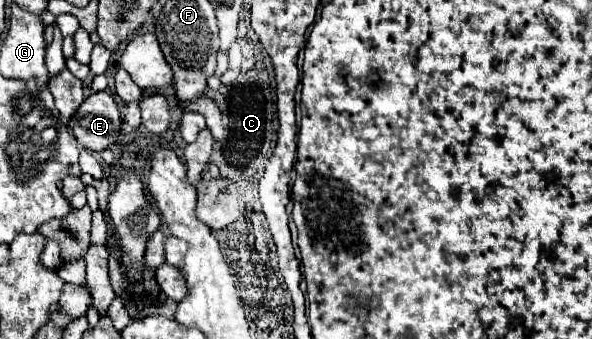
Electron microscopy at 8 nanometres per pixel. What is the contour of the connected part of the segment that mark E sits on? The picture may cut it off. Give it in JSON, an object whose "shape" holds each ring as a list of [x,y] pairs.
{"shape":[[[109,92],[91,94],[75,112],[69,128],[77,142],[93,152],[121,144],[121,114]]]}

